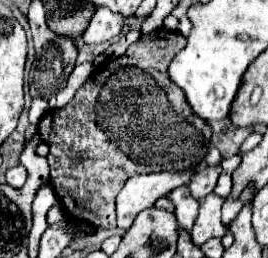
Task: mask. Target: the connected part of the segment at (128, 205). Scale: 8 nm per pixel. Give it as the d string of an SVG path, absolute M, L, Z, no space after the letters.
M189 170L179 174L161 172L161 174L143 174L129 178L116 198L117 226L127 230L133 224L137 212L151 208L161 196L167 196L173 188L189 184L191 174L193 172Z

